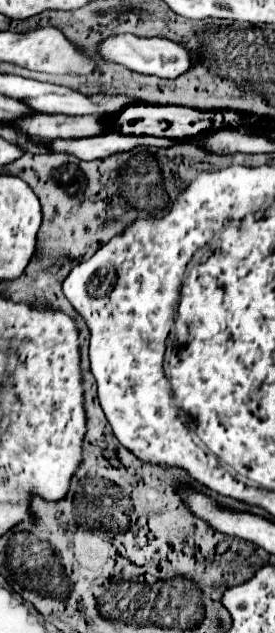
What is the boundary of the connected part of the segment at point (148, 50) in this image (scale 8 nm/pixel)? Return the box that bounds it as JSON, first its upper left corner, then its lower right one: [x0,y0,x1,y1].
[96,33,192,79]

